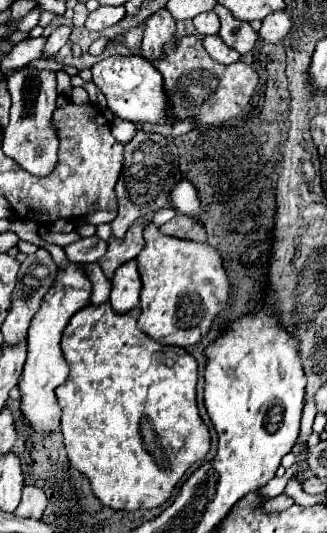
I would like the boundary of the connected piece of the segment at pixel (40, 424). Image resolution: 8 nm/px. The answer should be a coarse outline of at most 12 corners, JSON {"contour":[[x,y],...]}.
{"contour":[[81,265],[59,269],[31,321],[19,377],[21,411],[57,431],[55,389],[69,365],[59,341],[89,305]]}

